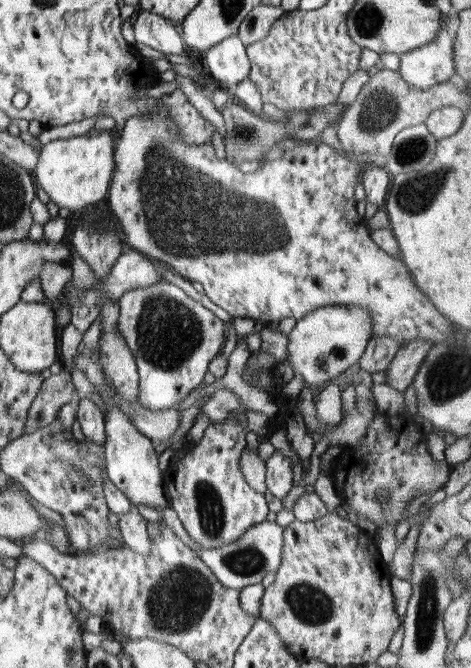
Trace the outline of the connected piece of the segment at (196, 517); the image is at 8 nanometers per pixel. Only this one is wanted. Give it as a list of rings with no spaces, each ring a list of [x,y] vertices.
[[[227,419],[223,422],[210,424],[204,430],[200,442],[193,443],[172,459],[170,467],[163,476],[166,487],[169,489],[168,498],[171,509],[178,513],[184,528],[190,538],[202,548],[221,548],[235,542],[255,524],[266,521],[269,513],[265,494],[255,492],[247,483],[240,469],[240,456],[246,445],[246,434],[249,432],[246,419]]]

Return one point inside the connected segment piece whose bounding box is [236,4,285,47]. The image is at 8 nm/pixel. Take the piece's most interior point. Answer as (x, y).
(256, 25)

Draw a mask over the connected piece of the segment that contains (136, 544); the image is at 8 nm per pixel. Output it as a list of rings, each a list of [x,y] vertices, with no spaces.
[[[135,510],[118,516],[118,528],[123,544],[139,554],[149,554],[150,539],[147,534],[147,520]]]

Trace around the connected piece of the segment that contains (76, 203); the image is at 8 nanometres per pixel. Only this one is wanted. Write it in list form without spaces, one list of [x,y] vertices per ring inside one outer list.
[[[90,131],[84,136],[52,140],[40,149],[36,167],[31,170],[36,189],[59,208],[80,210],[106,198],[115,171],[116,136],[114,132]]]

